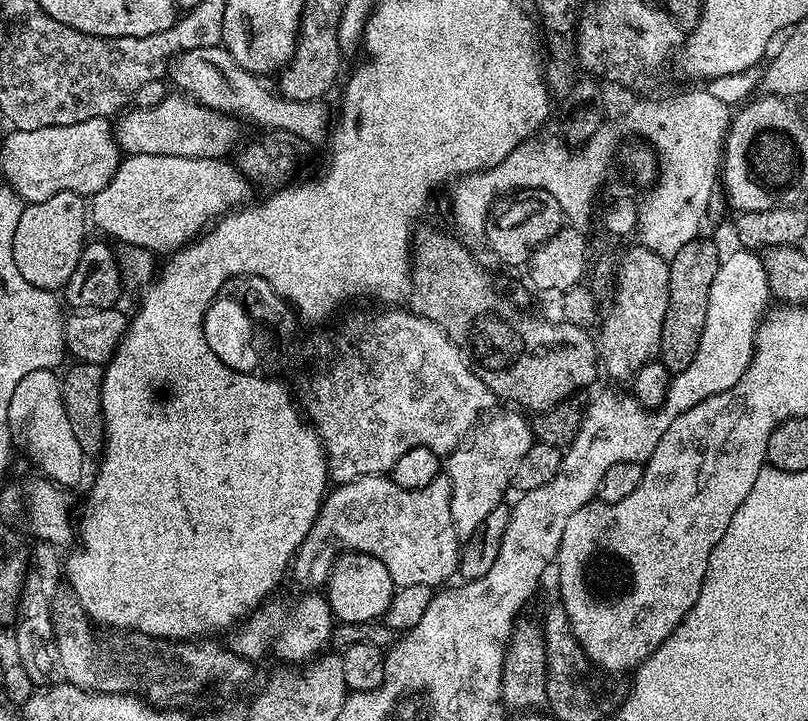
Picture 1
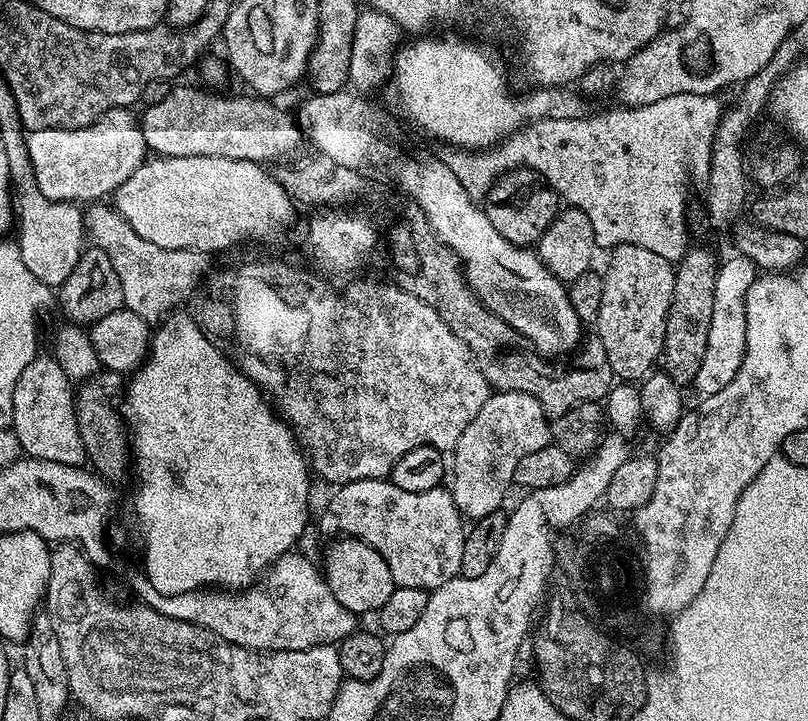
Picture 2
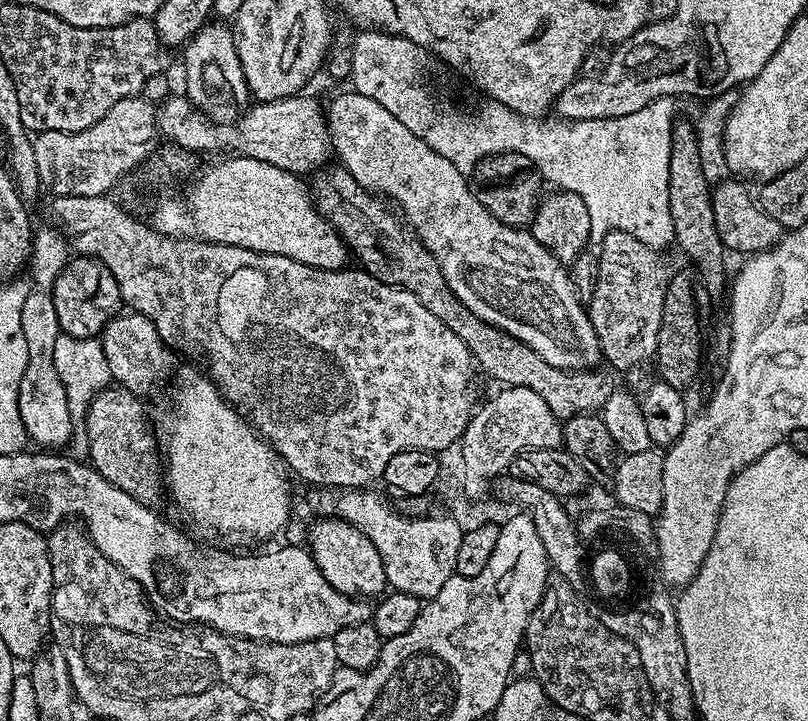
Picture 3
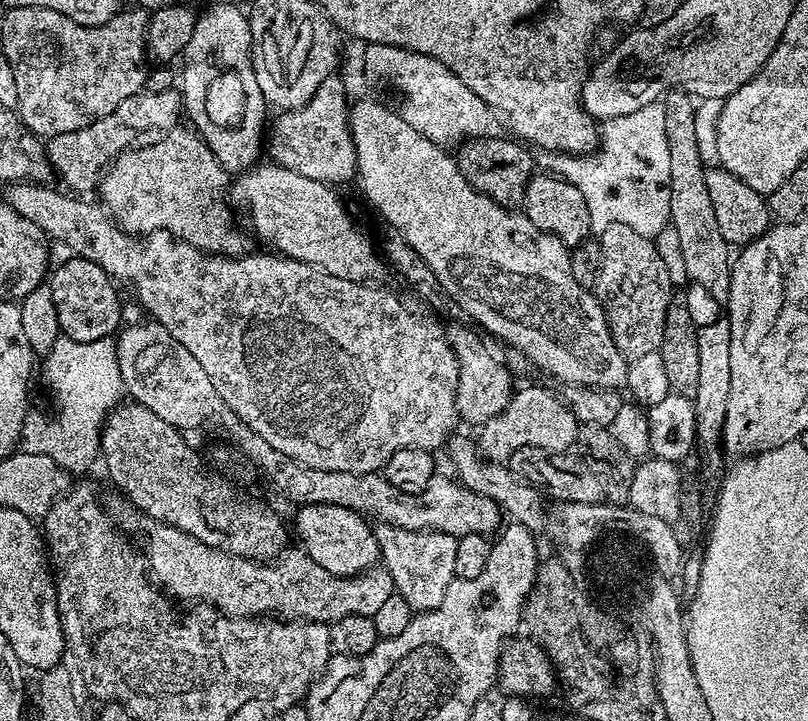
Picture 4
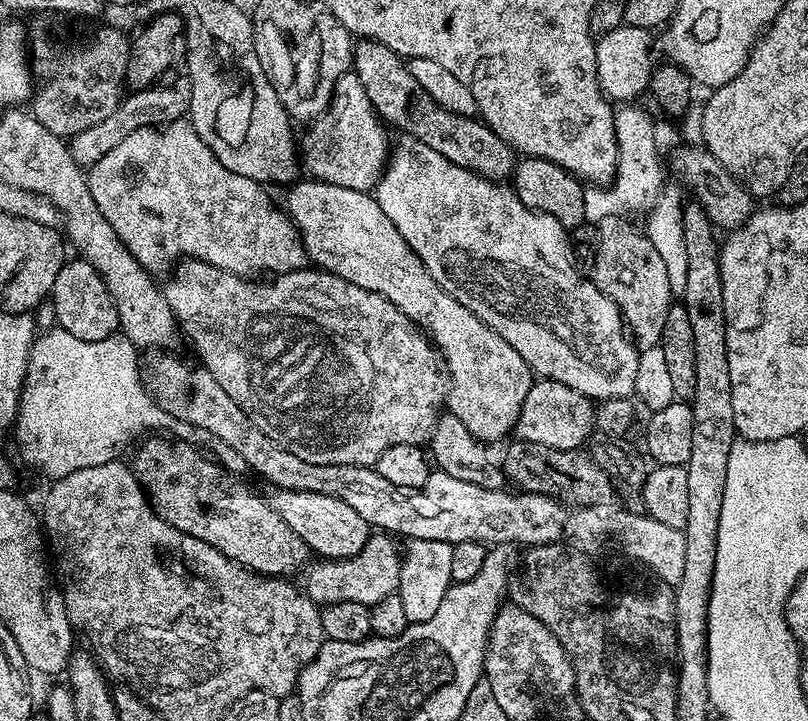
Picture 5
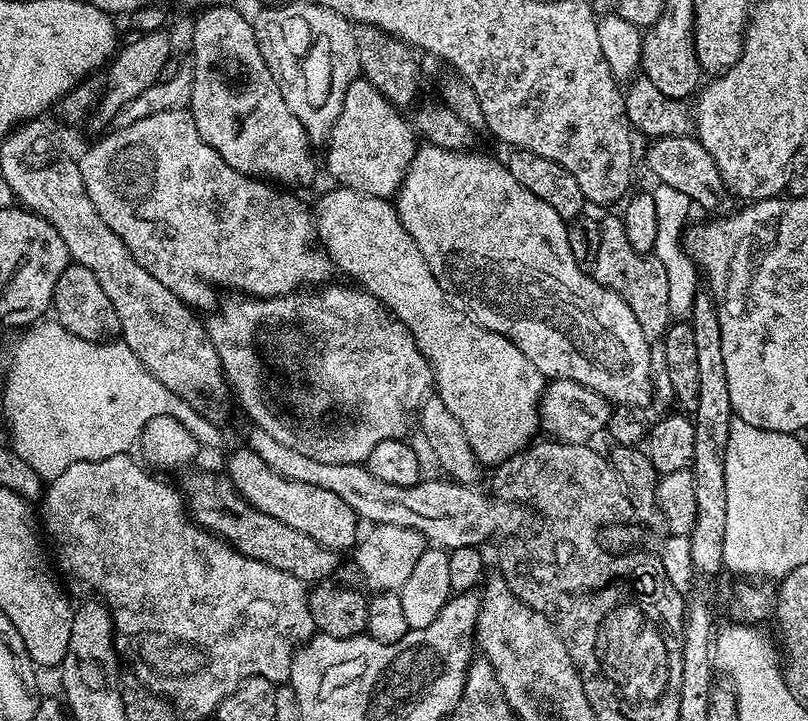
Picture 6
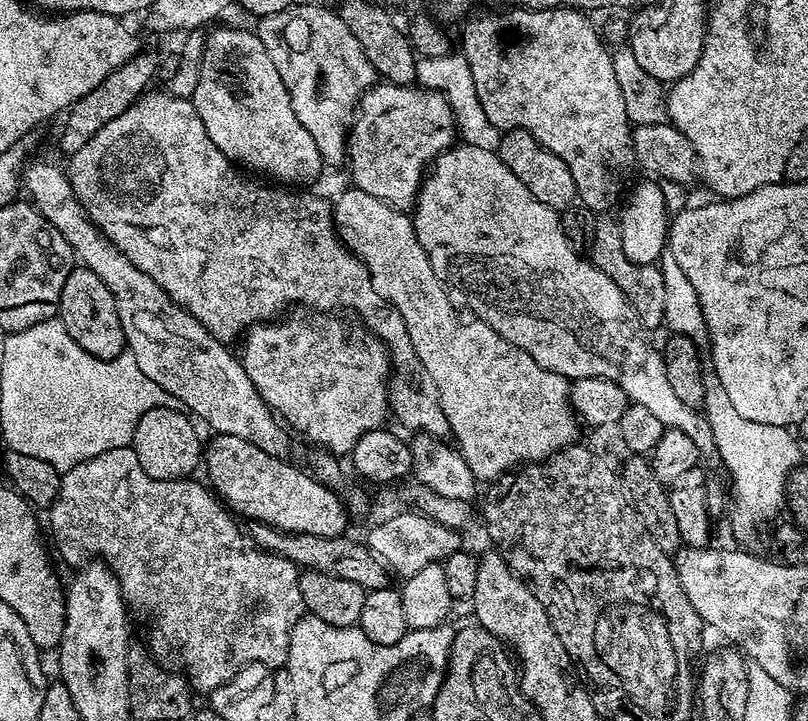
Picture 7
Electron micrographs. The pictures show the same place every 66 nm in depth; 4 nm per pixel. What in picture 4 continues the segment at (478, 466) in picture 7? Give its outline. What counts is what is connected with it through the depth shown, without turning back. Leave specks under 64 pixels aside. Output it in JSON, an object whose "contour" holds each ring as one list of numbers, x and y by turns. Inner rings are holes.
{"contour":[[260,162,248,171,241,172,234,180,234,196,248,207,248,220,252,228,268,244,273,244,275,251,281,256,289,256,291,260,306,262,310,266,320,268,326,274,334,274,334,278,346,278,359,284,376,282,381,278,386,264,381,253,372,245,372,240,352,221,346,205,340,201,335,187,329,186,323,180,302,178,289,168,281,168,275,162],[475,327,472,328,451,329,448,332,448,340,452,343,460,367,456,395,456,411,459,419,469,420,470,423,476,424,475,426,483,426,486,421,493,420,499,412,503,412,504,407,511,402,514,373,502,356,500,360,499,354,487,344,489,341]]}

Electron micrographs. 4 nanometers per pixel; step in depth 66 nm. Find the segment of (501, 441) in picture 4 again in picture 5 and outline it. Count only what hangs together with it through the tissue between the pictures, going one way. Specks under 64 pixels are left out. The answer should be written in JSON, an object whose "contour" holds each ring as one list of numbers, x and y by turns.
{"contour":[[540,378,533,382,526,394,514,436,516,440,534,442,538,446,574,452,585,447,584,439,595,428,596,410,593,401,578,394,578,390,570,390,570,386,562,386,562,382]]}

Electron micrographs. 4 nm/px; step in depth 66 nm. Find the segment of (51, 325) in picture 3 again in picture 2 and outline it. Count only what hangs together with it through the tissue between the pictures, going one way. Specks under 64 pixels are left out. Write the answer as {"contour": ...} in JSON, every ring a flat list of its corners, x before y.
{"contour":[[39,353,14,386,12,425,21,451,31,459,81,467,87,456,78,434,75,393,55,355]]}

